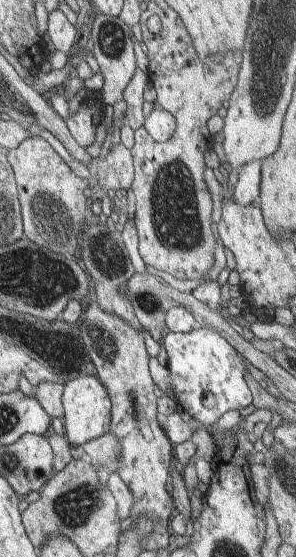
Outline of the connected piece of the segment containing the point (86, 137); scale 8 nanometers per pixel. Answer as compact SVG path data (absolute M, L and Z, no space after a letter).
M90 98L88 102L81 103L81 107L75 111L75 114L66 120L73 139L81 147L87 148L95 141L95 131L103 118L101 105L99 100L93 103Z

